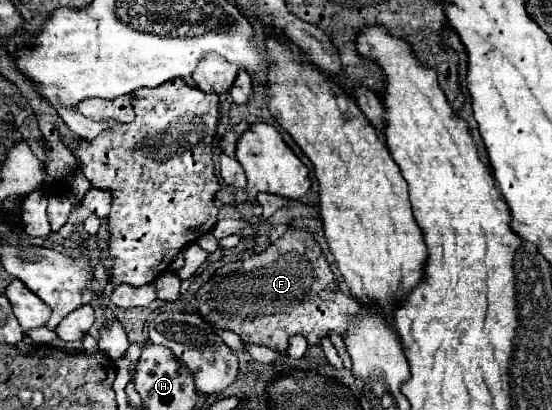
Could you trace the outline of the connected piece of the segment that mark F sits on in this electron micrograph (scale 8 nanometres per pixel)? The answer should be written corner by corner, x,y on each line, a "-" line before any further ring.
289,229
283,239
263,253
221,267
199,291
199,313
219,329
237,333
245,343
287,351
291,335
301,333
309,345
319,343
329,331
345,333
349,317
361,313
361,305
339,291
337,279
325,261
319,243
307,229

